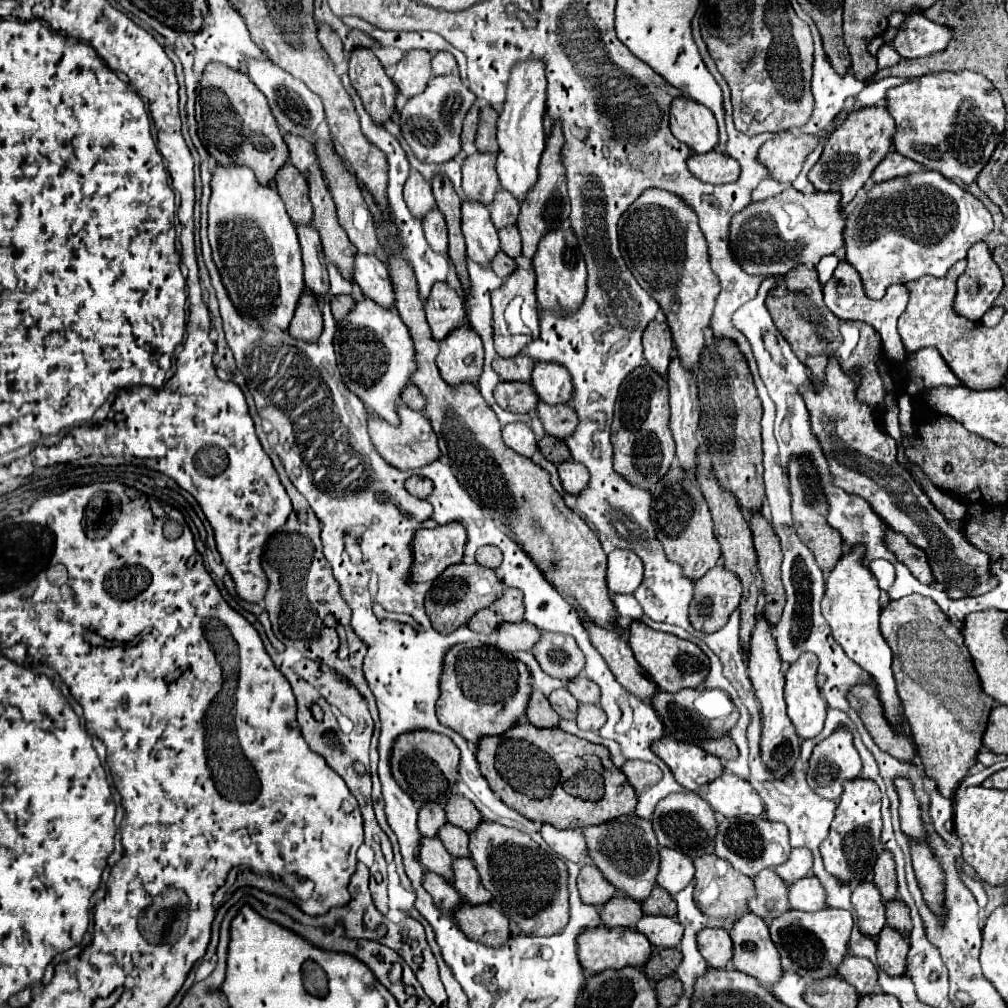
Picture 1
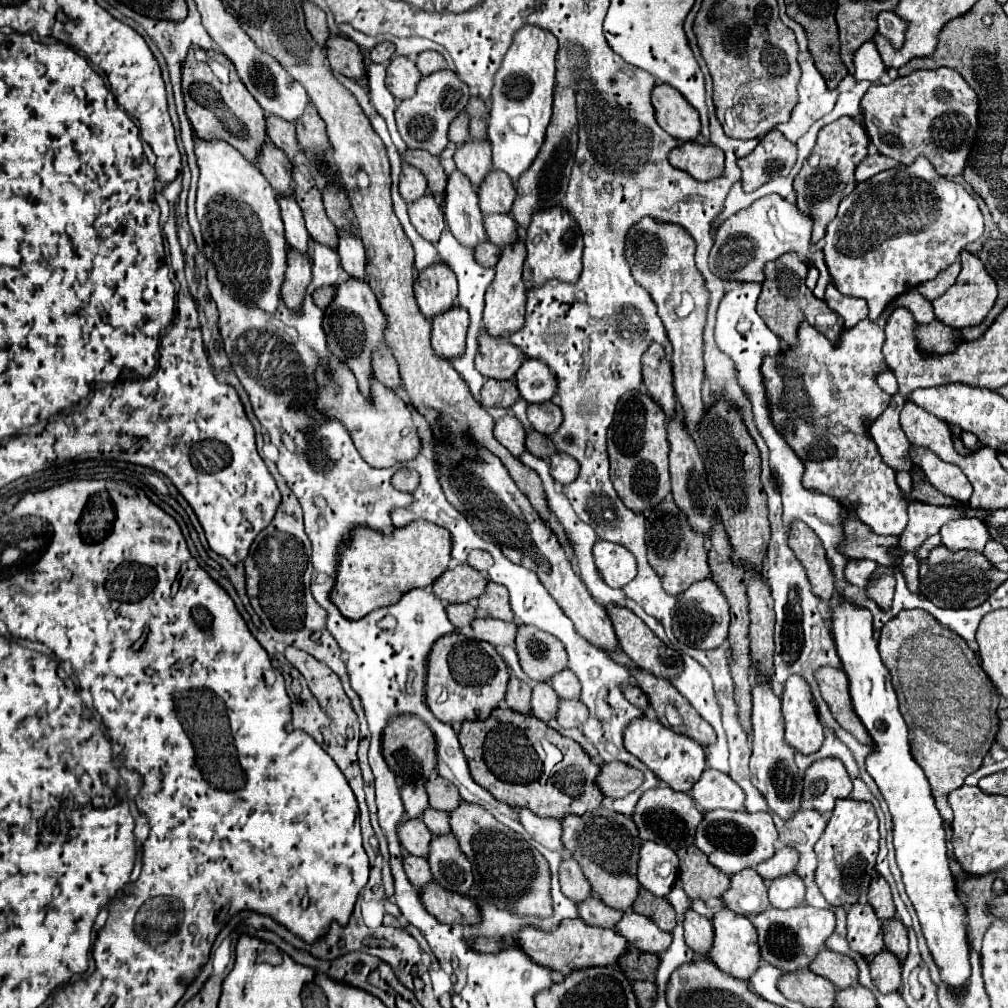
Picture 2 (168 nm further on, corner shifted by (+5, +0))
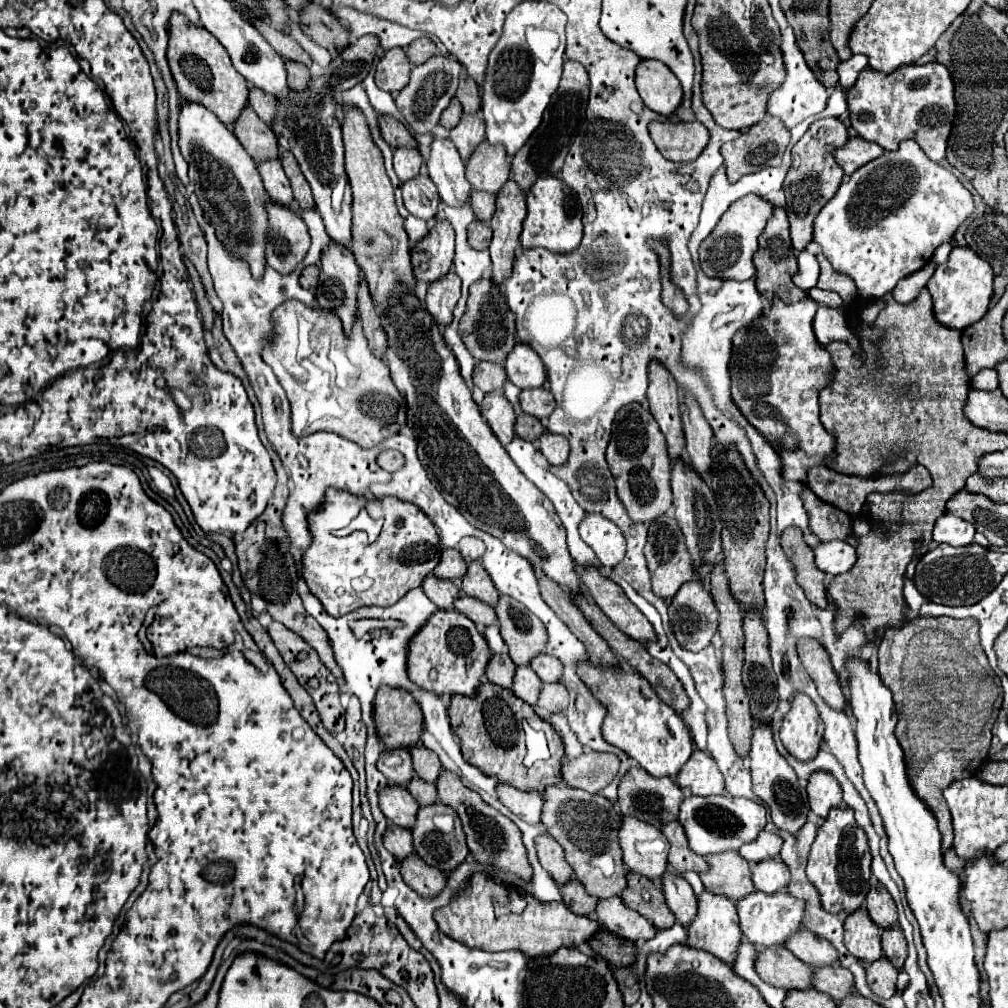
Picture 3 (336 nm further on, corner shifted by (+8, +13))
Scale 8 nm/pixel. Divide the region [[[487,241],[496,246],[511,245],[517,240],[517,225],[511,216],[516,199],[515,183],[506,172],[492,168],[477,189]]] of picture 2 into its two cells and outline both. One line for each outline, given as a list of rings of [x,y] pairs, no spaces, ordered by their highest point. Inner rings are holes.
[[[494,168],[482,180],[477,193],[483,217],[511,213],[517,196],[515,183],[508,174]]]
[[[511,213],[492,214],[483,217],[483,226],[486,231],[487,241],[493,242],[500,248],[511,245],[517,240],[517,225]]]

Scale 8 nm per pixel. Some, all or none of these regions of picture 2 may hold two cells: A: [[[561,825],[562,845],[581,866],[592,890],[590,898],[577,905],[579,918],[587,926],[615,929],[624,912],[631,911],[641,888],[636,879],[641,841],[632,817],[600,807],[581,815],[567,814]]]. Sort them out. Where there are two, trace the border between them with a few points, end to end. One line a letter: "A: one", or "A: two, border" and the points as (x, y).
A: two, border (592, 894), (610, 908), (619, 909), (623, 912)

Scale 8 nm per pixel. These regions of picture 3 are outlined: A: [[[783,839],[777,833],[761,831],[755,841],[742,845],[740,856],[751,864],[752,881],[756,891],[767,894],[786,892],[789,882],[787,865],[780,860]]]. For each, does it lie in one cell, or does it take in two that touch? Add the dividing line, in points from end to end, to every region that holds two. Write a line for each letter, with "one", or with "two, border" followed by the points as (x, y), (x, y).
A: two, border (779, 856), (765, 858), (751, 865)

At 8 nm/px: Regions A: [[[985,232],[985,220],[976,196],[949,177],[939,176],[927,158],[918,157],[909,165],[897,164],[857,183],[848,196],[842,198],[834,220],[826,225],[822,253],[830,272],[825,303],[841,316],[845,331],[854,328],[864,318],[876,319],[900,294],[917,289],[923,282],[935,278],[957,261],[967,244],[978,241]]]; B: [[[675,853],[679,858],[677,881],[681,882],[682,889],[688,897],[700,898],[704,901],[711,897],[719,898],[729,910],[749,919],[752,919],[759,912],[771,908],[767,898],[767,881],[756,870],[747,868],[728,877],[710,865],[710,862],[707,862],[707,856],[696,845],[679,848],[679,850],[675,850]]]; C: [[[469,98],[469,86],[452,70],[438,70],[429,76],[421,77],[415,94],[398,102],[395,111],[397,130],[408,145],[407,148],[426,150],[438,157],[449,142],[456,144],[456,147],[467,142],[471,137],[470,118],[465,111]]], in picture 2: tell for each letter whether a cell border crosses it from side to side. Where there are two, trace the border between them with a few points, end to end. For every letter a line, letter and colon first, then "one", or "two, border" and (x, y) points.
A: two, border (831, 280), (842, 293), (861, 297), (866, 302), (868, 316)
B: two, border (729, 877), (729, 886), (720, 896), (720, 899)
C: two, border (464, 111), (461, 111), (449, 124), (447, 130), (447, 139), (449, 141)

